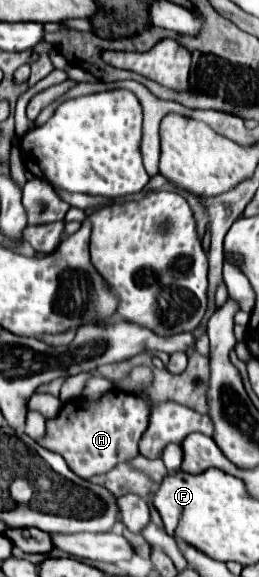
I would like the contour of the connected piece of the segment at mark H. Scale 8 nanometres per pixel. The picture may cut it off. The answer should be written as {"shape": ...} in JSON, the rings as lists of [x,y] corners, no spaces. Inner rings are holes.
{"shape":[[[108,390],[102,398],[94,400],[94,404],[80,400],[78,410],[76,400],[66,402],[56,418],[46,420],[46,434],[36,442],[60,454],[74,474],[90,480],[92,476],[104,474],[120,462],[130,462],[138,456],[138,440],[148,426],[148,414],[148,404],[142,398],[122,390]]]}

